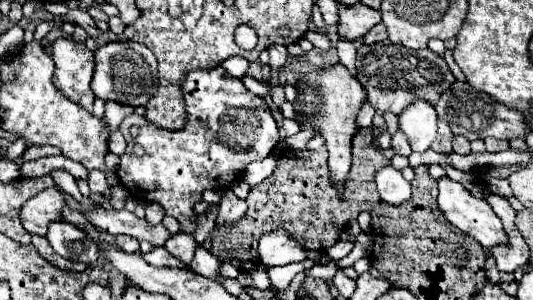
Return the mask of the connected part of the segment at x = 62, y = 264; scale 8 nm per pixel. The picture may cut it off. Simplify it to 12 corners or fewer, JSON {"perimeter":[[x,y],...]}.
{"perimeter":[[34,234],[36,250],[62,270],[86,270],[78,262],[58,256],[46,236]]}

